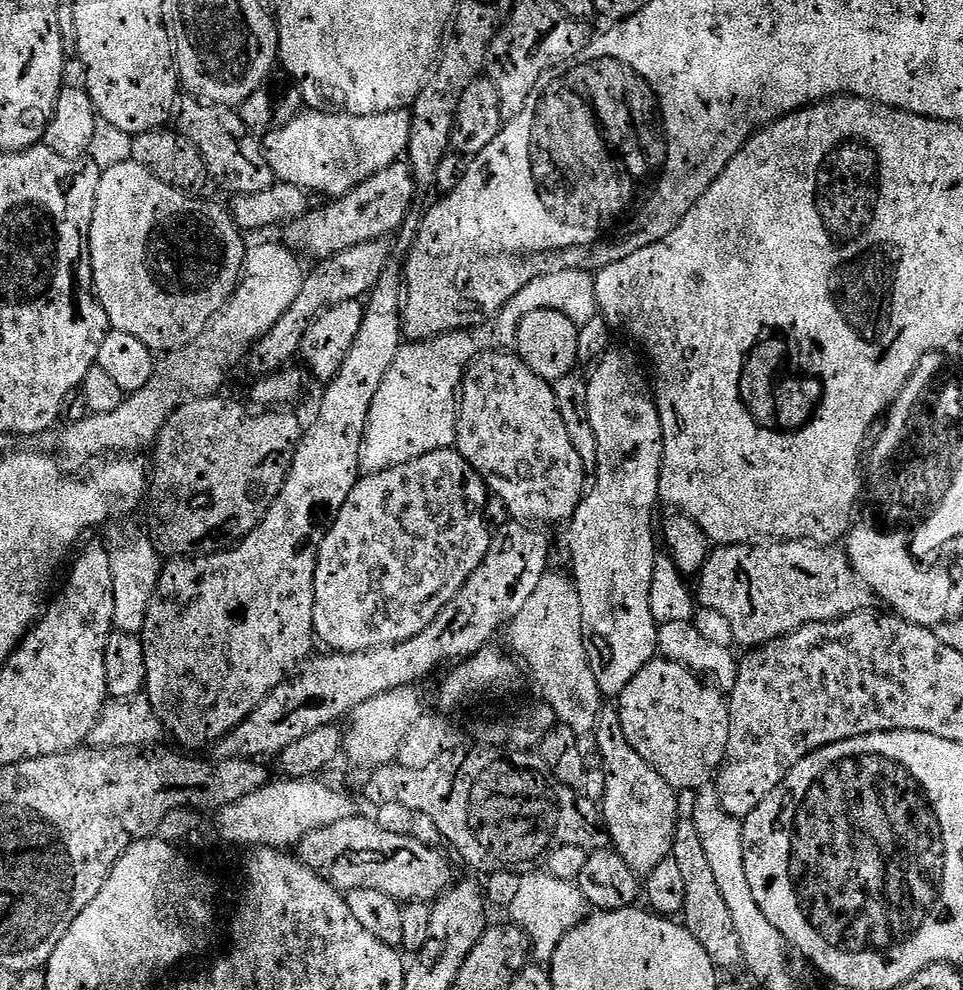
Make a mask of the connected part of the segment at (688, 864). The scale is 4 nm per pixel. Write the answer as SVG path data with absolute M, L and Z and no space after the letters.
M692 818L681 819L677 824L670 858L678 862L682 878L686 881L686 902L682 913L684 927L694 934L694 938L698 938L698 942L702 942L713 964L721 969L741 967L744 964L744 951L738 938L738 929L734 926L734 918L730 916L729 907L726 906L726 898L722 898L722 890L718 890L714 869L706 858L701 835L698 834Z

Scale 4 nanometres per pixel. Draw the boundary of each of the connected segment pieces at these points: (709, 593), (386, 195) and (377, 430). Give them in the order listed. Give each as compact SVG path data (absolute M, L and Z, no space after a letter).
M776 538L773 544L736 544L737 542L728 542L723 546L716 546L709 551L707 560L704 561L703 568L698 573L700 585L694 588L695 595L699 603L704 608L712 608L716 612L721 612L723 617L730 622L733 631L733 638L737 645L748 644L747 646L759 646L768 644L772 640L777 640L783 636L789 636L792 632L797 632L802 626L813 624L814 622L826 622L827 620L839 620L842 616L848 616L851 612L857 611L858 604L855 600L860 600L866 591L865 585L859 576L856 575L856 569L852 566L852 561L848 558L848 553L840 546L821 546L816 542L809 542L804 538Z
M404 162L392 164L389 168L384 168L381 172L374 173L373 176L368 176L362 183L344 195L329 199L327 201L329 204L324 204L321 208L312 208L309 212L307 209L303 214L287 221L287 247L297 254L305 252L308 256L316 256L315 258L327 258L342 250L350 250L362 242L384 240L399 226L400 219L403 218L404 211L407 210L408 203L412 200L412 192L414 193L414 181L411 168Z
M448 332L445 336L432 338L433 336L405 343L398 350L390 370L386 370L386 378L382 378L378 394L374 394L368 426L365 428L362 457L365 469L379 470L388 468L392 463L401 464L403 460L410 460L453 441L458 419L458 397L461 395L466 373L478 355L478 349L475 338L468 332Z

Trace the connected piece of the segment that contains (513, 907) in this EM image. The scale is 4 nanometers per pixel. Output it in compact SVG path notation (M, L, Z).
M549 870L523 873L516 892L509 897L511 920L544 958L558 950L562 938L585 919L586 901L579 887L571 880L564 880Z

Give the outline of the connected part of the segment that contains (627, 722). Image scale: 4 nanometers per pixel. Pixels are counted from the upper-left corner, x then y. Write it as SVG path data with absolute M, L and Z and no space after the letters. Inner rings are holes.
M667 658L651 660L624 687L618 697L618 703L620 725L629 746L638 754L642 754L642 758L646 758L652 767L663 773L670 784L696 784L711 768L716 770L723 765L726 742L730 738L730 714L725 693L719 687L701 679L688 665Z

